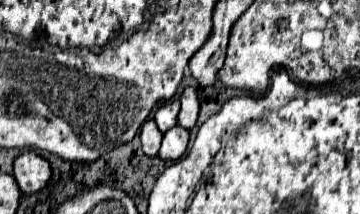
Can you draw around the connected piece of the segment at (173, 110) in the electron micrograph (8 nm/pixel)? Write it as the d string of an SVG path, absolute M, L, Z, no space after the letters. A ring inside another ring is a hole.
M172 99L172 101L164 103L164 105L156 111L154 119L156 119L156 125L158 125L158 129L160 129L162 133L164 133L164 131L168 131L170 127L174 127L174 125L176 125L178 111L180 111L180 101L178 101L178 99Z

